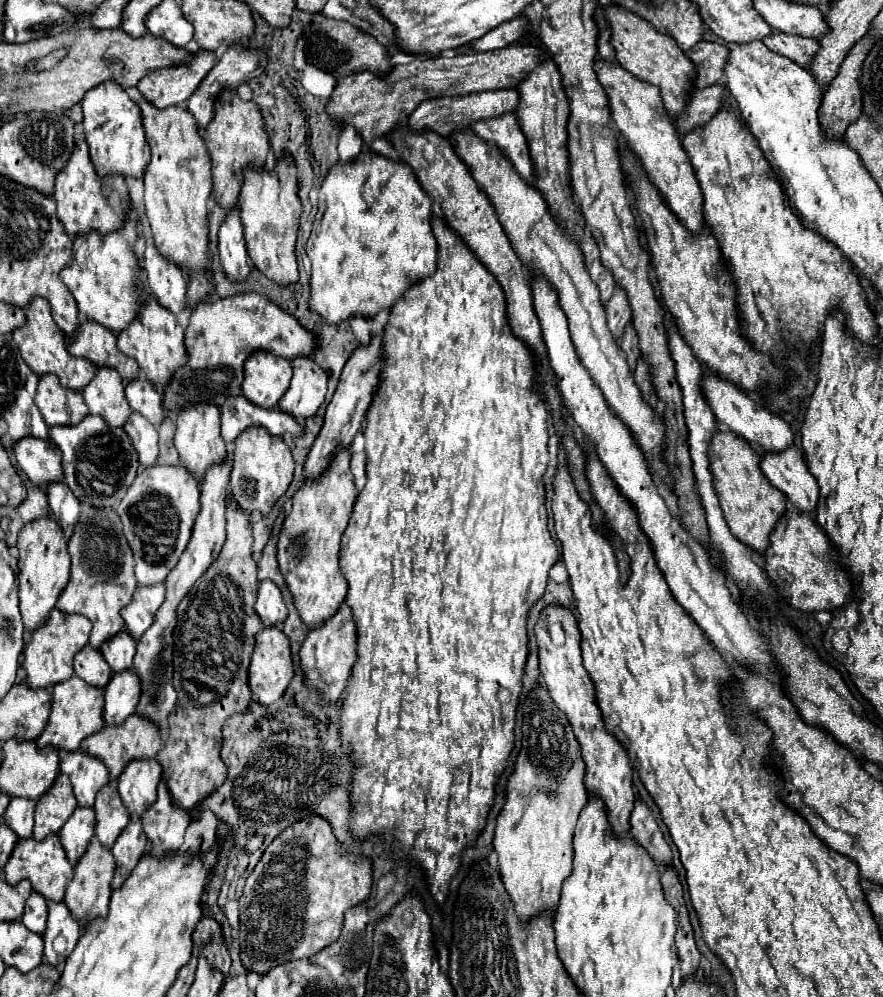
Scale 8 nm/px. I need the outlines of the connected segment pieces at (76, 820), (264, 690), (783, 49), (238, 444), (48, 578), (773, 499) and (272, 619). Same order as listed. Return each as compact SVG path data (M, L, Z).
M79 807L73 811L69 821L61 827L59 837L67 853L67 859L73 867L79 863L79 859L87 851L89 841L93 837L93 827L95 827L93 809L79 809Z
M265 627L261 633L257 633L255 639L257 639L257 645L255 645L251 665L249 665L249 685L251 685L253 695L259 697L257 701L261 705L271 705L279 697L283 697L287 685L295 677L293 659L291 659L291 645L289 645L287 635L279 627Z
M775 31L771 37L767 37L765 45L773 53L779 53L779 55L791 59L793 63L801 65L803 69L809 69L809 65L813 63L813 57L819 53L819 43L807 41L805 37L791 37L791 35L785 35L779 31Z
M249 427L235 439L233 469L231 469L231 495L247 513L261 511L267 515L273 503L287 491L293 479L293 455L289 445L273 437L265 427Z
M37 519L23 527L19 533L19 609L23 615L25 631L33 633L49 621L49 615L69 581L69 553L67 541L53 519Z
M733 431L715 433L709 445L709 459L711 459L711 473L715 477L715 489L721 495L719 497L721 507L731 533L739 541L743 541L745 545L763 555L769 549L771 531L787 511L785 495L767 481L759 465L761 463L759 453Z
M271 579L261 581L255 611L261 617L263 625L281 625L287 619L287 607L283 603L281 591Z

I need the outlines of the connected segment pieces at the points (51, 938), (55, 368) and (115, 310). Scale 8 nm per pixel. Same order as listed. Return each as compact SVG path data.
M47 901L47 905L49 905L49 917L47 917L47 929L43 933L45 957L51 965L57 965L65 961L73 951L73 947L77 945L81 937L81 927L71 917L65 903Z
M33 297L31 303L27 305L25 311L25 325L13 331L13 341L19 347L19 353L23 355L23 359L27 361L27 365L37 373L37 375L45 375L45 373L53 373L59 377L63 387L81 391L83 385L87 385L97 367L91 365L91 361L83 359L83 357L71 357L67 351L67 339L61 333L61 329L57 327L57 323L51 317L51 309L49 309L49 301L43 297Z
M89 231L87 235L77 235L73 241L73 261L63 267L61 281L73 293L79 311L89 319L101 323L103 327L119 333L123 331L137 315L141 305L141 295L135 291L139 257L133 247L125 241L121 231L99 235L99 231Z

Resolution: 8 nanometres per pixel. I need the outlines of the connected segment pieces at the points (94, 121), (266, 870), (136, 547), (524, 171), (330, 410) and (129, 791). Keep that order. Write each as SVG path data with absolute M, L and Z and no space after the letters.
M105 81L103 85L97 85L95 89L87 91L81 105L85 115L85 139L97 173L101 177L109 173L141 177L149 161L149 143L145 137L139 105L115 81Z
M307 813L275 837L245 883L239 899L243 965L267 973L279 963L309 959L339 939L345 911L367 901L371 885L373 863L369 859L345 861L329 821Z
M153 465L139 471L127 497L123 497L117 507L123 533L135 557L135 575L139 585L163 583L169 571L177 565L199 515L199 493L199 483L183 467Z
M511 113L507 117L493 119L493 121L477 121L475 125L471 125L471 129L479 137L489 141L491 145L497 145L499 149L503 149L503 153L507 157L511 157L519 175L525 181L535 183L535 167L533 167L533 161L531 161L527 137L519 129L519 121L517 121L515 113Z
M377 335L369 347L359 347L351 357L349 361L345 363L345 369L343 369L343 375L341 375L341 381L339 381L339 387L331 399L331 403L327 405L327 411L325 411L325 423L311 447L311 453L307 457L307 463L305 463L305 477L307 479L317 479L319 473L329 465L331 457L335 457L335 453L347 445L351 445L355 433L359 431L361 427L361 421L365 417L365 411L367 411L367 405L371 403L371 397L373 397L373 391L377 389L377 383L379 383L379 369L381 369L381 345L383 345L383 337Z
M155 759L131 761L119 777L119 795L125 809L133 819L141 817L157 797L157 785L161 781L163 767Z

